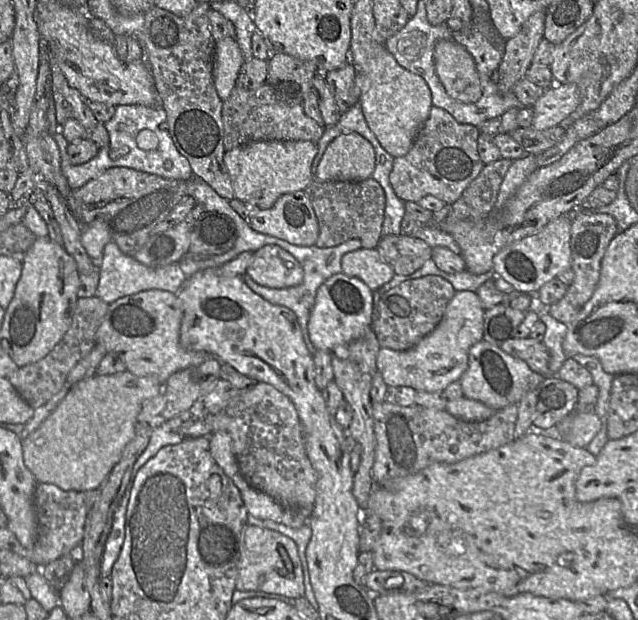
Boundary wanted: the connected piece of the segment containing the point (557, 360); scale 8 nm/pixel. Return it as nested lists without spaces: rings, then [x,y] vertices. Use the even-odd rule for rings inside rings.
[[[549,313],[536,314],[546,326],[543,343],[550,353],[549,376],[556,376],[558,370],[568,358],[563,348],[568,325],[556,320]]]

